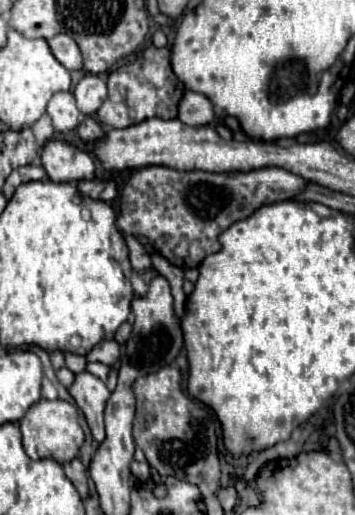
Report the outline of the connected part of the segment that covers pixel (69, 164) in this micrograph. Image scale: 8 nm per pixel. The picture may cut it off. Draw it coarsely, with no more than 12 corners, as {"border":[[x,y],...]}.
{"border":[[48,140],[40,156],[52,182],[94,178],[94,160],[70,142]]}

